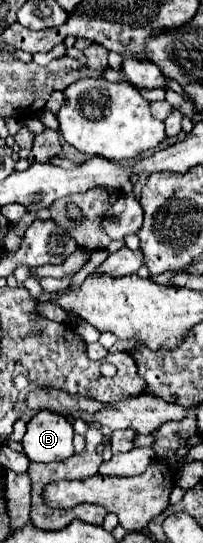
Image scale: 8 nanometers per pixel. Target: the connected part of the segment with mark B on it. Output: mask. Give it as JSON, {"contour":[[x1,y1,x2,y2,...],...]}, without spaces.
{"contour":[[39,410,23,436,23,450,31,462,61,462,73,454,73,424,51,410]]}

